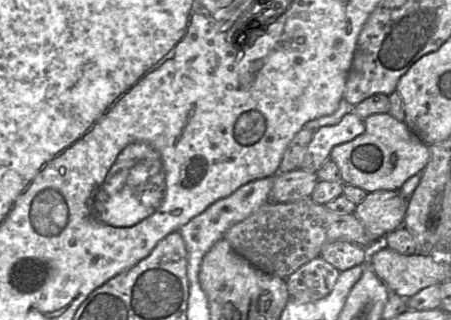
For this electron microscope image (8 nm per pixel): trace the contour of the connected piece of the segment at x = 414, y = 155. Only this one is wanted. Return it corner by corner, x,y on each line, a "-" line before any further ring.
389,113
374,114
366,119
365,132
351,141
335,146
330,153
338,166
342,182
369,192
396,191
412,176
421,174
430,158
429,145
405,124

